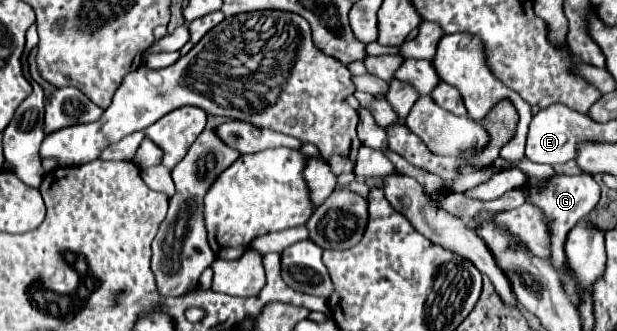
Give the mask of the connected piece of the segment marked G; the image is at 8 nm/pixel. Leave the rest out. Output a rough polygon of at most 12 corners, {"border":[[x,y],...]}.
{"border":[[591,174],[555,176],[529,202],[551,220],[551,264],[567,232],[599,202]]}

